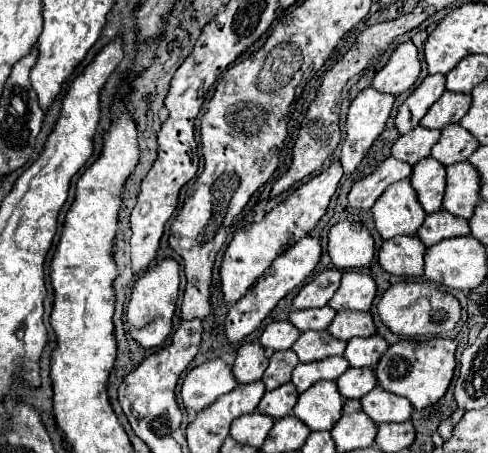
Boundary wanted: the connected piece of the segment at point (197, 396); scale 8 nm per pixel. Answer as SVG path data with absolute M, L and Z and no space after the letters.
M220 358L204 362L190 370L182 384L182 402L188 410L204 410L214 404L220 396L232 392L238 386L232 368Z

